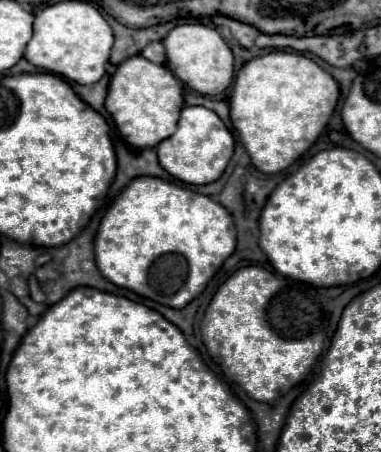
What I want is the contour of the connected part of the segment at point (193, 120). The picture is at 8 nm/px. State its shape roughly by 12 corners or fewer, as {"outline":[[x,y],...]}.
{"outline":[[183,106],[159,164],[185,184],[223,174],[235,140],[213,110]]}

